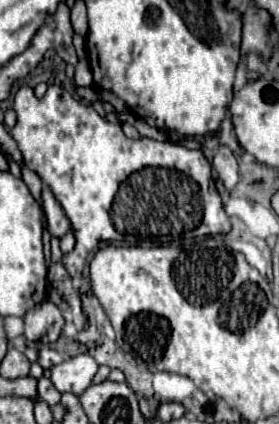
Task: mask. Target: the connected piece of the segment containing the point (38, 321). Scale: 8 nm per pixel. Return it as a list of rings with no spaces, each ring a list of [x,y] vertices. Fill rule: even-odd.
[[[43,301],[25,315],[25,337],[39,345],[51,345],[63,333],[63,325],[65,319],[59,307],[51,301]]]

